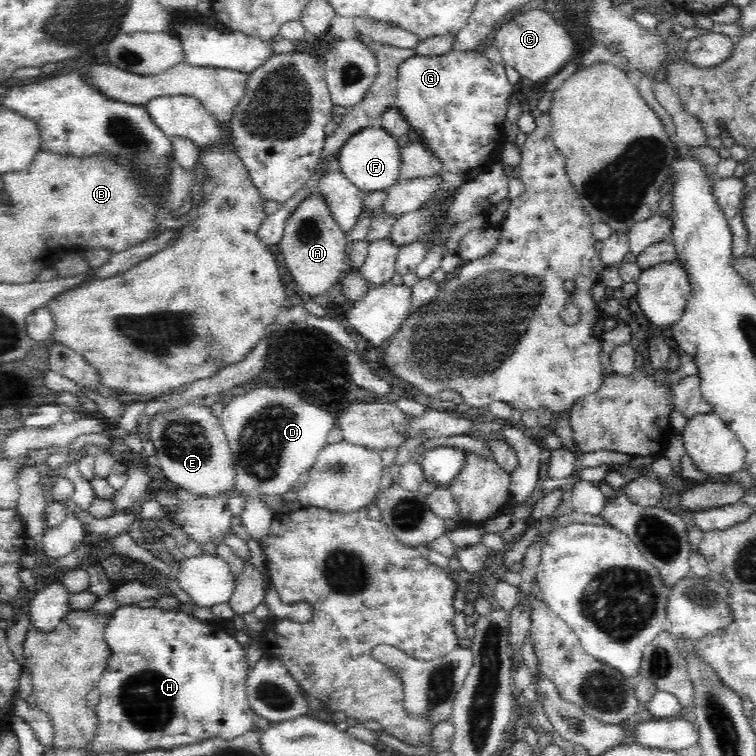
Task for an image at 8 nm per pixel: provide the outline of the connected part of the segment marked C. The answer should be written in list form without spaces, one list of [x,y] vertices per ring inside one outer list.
[[[533,9],[520,13],[495,32],[493,45],[498,48],[504,64],[513,66],[522,78],[534,82],[535,87],[558,74],[576,56],[574,42],[564,26],[557,24],[553,15]]]

